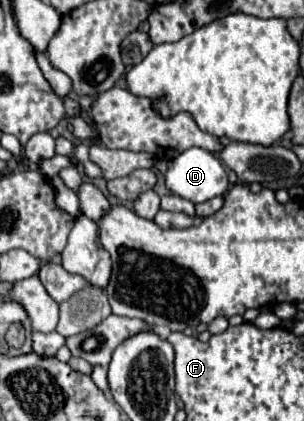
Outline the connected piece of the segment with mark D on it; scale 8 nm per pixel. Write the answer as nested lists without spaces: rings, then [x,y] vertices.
[[[189,148],[189,150],[181,152],[179,156],[175,156],[173,160],[169,160],[165,182],[173,194],[177,194],[185,200],[191,200],[193,204],[207,202],[215,196],[225,196],[225,192],[229,188],[225,166],[221,164],[221,160],[215,154],[211,154],[203,148]]]

